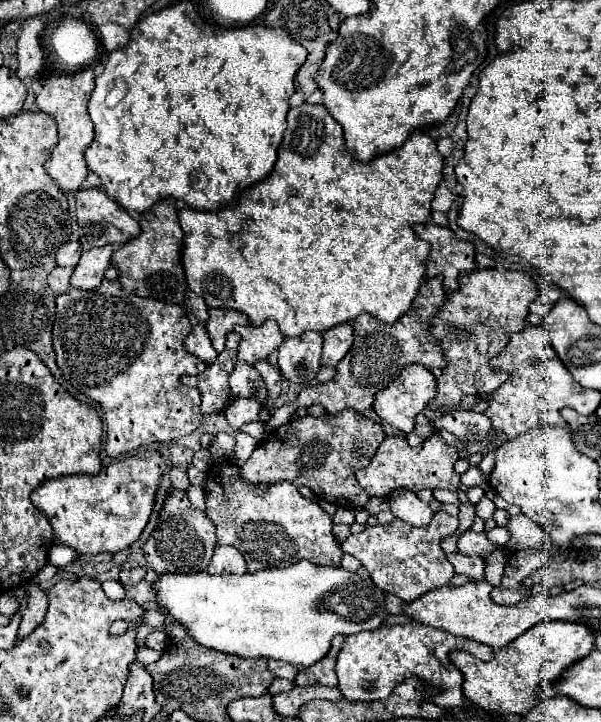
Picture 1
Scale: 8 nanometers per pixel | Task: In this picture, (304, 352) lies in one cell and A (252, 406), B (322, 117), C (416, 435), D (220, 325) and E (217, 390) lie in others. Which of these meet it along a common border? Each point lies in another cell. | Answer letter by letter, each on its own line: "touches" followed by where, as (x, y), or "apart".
A: apart
B: touches (305, 332)
C: apart
D: apart
E: apart

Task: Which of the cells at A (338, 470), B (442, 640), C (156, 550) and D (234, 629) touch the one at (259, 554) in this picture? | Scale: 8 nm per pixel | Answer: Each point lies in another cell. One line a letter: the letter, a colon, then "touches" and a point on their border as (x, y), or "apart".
A: touches (242, 480)
B: apart
C: touches (214, 526)
D: touches (293, 564)

